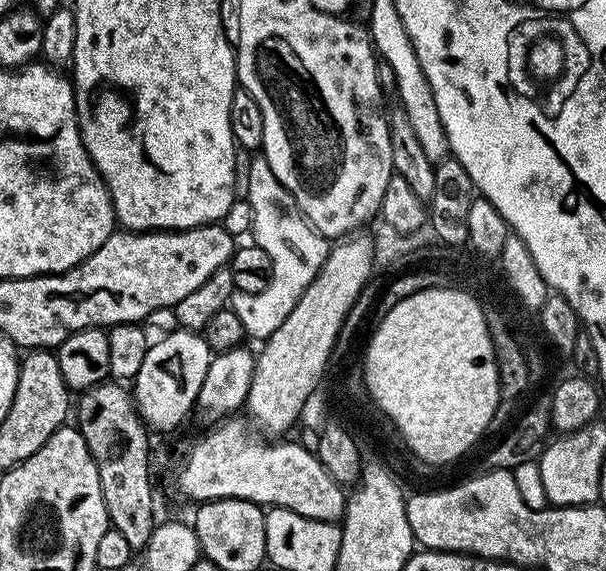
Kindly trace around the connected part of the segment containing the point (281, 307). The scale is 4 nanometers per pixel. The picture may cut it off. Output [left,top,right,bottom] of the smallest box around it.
[231,154,331,342]

